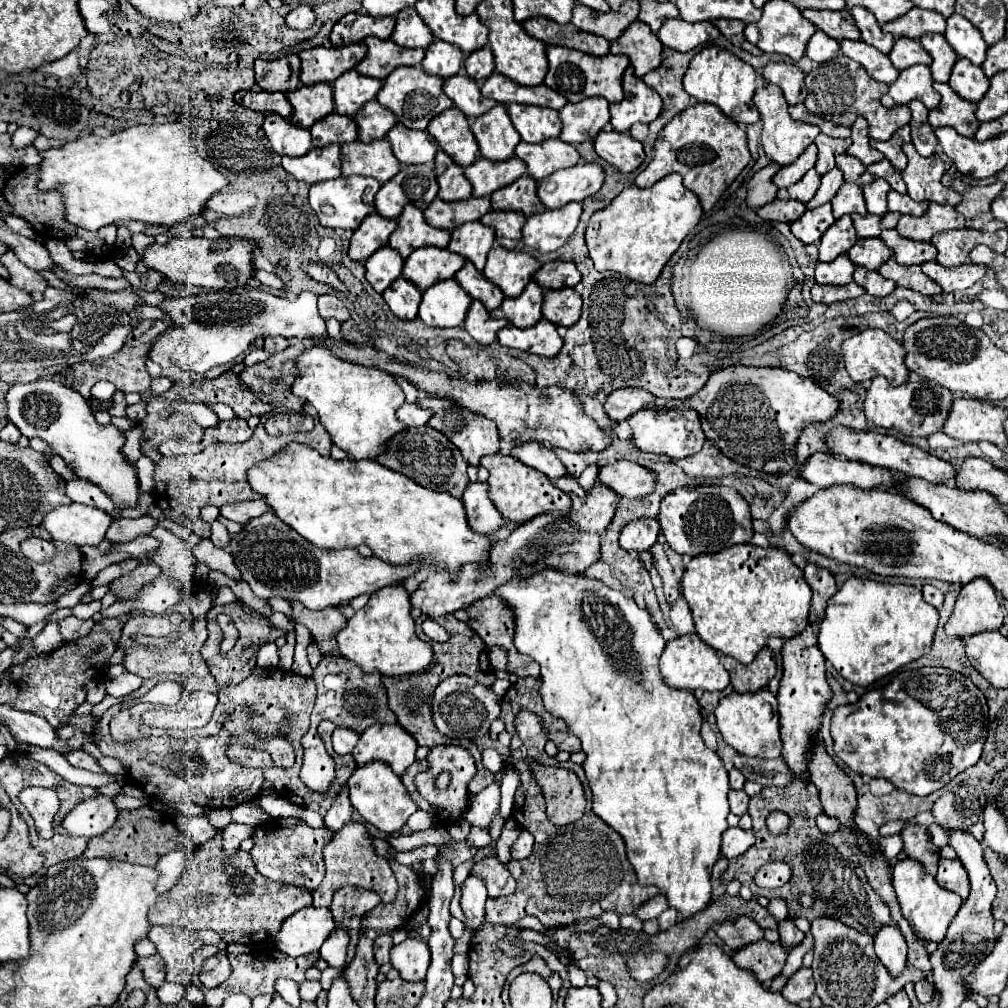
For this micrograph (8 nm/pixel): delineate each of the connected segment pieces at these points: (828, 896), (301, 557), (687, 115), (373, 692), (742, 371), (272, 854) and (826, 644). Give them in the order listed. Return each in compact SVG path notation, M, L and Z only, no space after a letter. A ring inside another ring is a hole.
M795 778L793 782L789 782L789 786L763 788L749 802L749 814L753 818L755 844L745 854L729 860L729 868L727 868L723 882L739 880L743 886L749 886L753 895L766 898L785 898L791 918L807 918L809 922L813 922L819 916L833 916L833 918L839 918L841 922L845 922L847 926L851 926L855 930L875 934L883 924L891 922L889 906L871 888L871 884L865 876L865 870L861 868L857 854L849 848L847 840L843 838L843 832L839 830L839 832L829 836L817 828L815 818L819 812L821 812L819 792L811 780ZM773 810L781 810L791 818L789 828L783 832L783 834L789 834L789 838L787 836L773 836L767 832L765 820ZM771 860L783 860L783 862L791 864L793 866L793 878L789 884L785 884L779 890L759 890L753 884L753 874L757 872L757 868L761 868L763 864L767 864ZM797 892L813 894L817 898L815 906L813 908L799 906Z
M271 510L261 514L259 518L253 518L237 536L233 536L227 550L233 554L235 566L241 570L241 578L249 582L255 596L265 600L273 596L285 598L289 602L299 600L307 608L319 610L345 604L365 592L377 592L385 586L403 582L419 572L419 566L415 562L395 566L383 562L377 556L365 558L353 548L317 548L303 536L299 536L293 528L285 526L285 522L281 522Z
M699 102L685 108L659 132L655 140L655 156L651 164L635 178L635 186L649 188L663 176L679 172L683 176L683 184L699 198L703 212L707 212L749 164L749 160L751 154L747 148L745 130L741 130L717 106Z
M323 656L311 678L317 684L317 702L311 714L311 724L319 726L323 720L329 720L335 726L347 726L361 734L373 724L397 722L395 714L387 706L387 692L383 688L381 674L365 674L355 662L341 656Z
M729 366L723 370L715 370L709 376L707 384L695 394L693 406L701 416L707 440L711 440L733 462L767 474L787 474L795 466L793 448L801 432L809 424L827 422L839 412L839 400L827 394L821 386L817 386L809 378L801 378L781 368L749 368L749 366Z
M275 818L259 824L253 832L255 846L251 850L253 862L257 870L279 882L279 884L293 884L293 886L305 886L307 890L315 890L323 876L325 876L325 864L321 848L325 842L329 842L333 832L329 828L311 828L299 818Z
M849 578L827 602L819 630L819 648L833 668L857 686L869 686L893 670L925 656L937 628L937 610L909 584Z

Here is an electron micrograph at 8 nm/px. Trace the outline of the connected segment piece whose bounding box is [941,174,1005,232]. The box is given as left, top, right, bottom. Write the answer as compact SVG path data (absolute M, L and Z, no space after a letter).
M945 174L941 182L963 196L963 200L955 206L955 210L965 216L967 228L981 232L995 232L1005 228L1005 224L995 220L991 214L991 202L1003 190L1005 182L995 182L989 186L969 186L961 178L953 178L949 174Z

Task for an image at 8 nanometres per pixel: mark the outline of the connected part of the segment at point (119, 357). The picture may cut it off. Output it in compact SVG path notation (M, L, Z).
M141 320L141 322L133 328L133 332L127 336L127 342L125 342L123 348L119 350L119 354L113 354L113 356L109 356L109 358L99 358L99 360L93 360L93 362L81 362L81 364L67 366L67 368L59 374L59 380L61 380L67 388L79 392L79 394L81 394L83 398L87 398L87 400L89 400L89 396L91 396L93 384L99 382L99 380L109 380L109 382L113 382L113 384L115 384L119 390L123 390L123 392L145 392L145 390L149 390L149 386L151 386L151 376L149 376L147 370L145 370L145 358L147 358L147 354L149 354L149 350L151 350L153 338L159 336L165 328L167 328L167 324L165 324L163 320Z

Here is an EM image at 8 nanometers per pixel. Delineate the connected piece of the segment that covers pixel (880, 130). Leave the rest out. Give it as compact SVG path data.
M839 54L837 58L825 64L815 66L805 76L805 84L807 84L809 94L803 104L809 108L809 112L823 116L825 120L833 124L841 124L841 126L851 126L857 120L857 116L863 116L869 122L869 136L875 140L889 140L895 130L911 122L911 114L907 106L899 106L893 110L883 108L879 98L885 94L885 90L889 90L889 86L873 80L863 70L863 66L859 66L857 62L849 60L843 54Z

